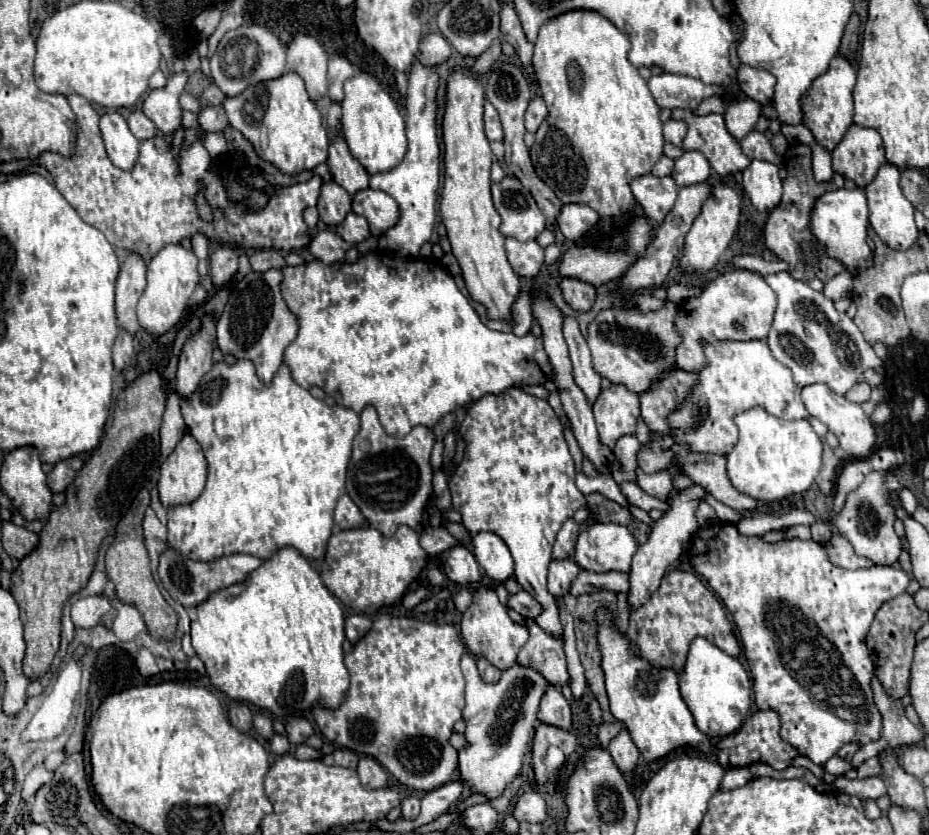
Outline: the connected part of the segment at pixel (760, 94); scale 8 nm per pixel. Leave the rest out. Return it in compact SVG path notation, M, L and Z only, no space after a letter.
M743 66L737 70L737 82L745 96L759 100L759 104L771 104L775 94L775 76L767 70Z

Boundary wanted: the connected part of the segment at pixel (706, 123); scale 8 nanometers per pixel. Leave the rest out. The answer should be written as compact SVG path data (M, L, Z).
M691 114L685 120L689 130L681 148L703 152L719 176L741 172L749 166L751 160L743 154L739 142L729 134L721 114Z

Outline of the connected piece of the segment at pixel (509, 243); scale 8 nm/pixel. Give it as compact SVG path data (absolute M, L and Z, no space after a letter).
M515 238L505 240L505 250L509 264L513 270L523 276L523 278L533 278L537 276L541 264L543 264L543 248L535 240L519 242Z

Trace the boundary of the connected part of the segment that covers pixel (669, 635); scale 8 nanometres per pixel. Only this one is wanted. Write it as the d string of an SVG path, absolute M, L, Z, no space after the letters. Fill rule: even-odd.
M671 570L665 574L659 590L649 598L649 602L631 610L627 636L639 646L641 656L655 664L655 668L671 668L675 672L683 670L689 644L695 636L711 640L729 656L739 654L739 642L733 634L733 624L727 618L727 612L715 594L687 570Z

